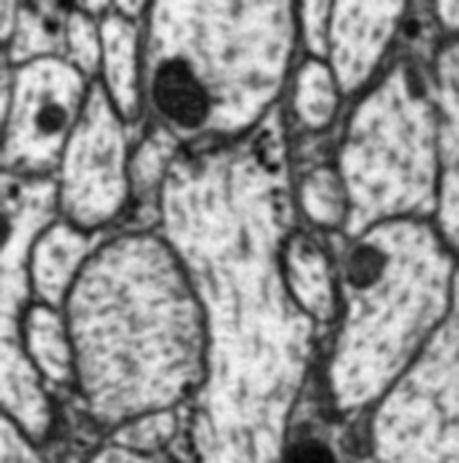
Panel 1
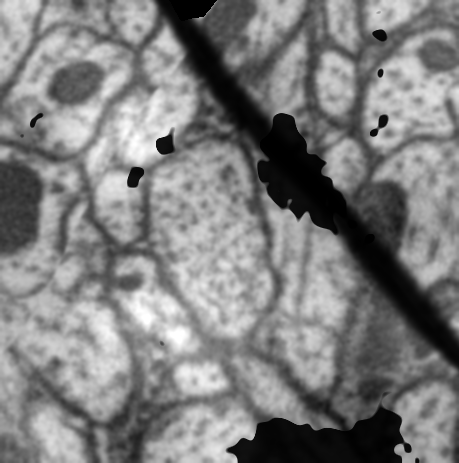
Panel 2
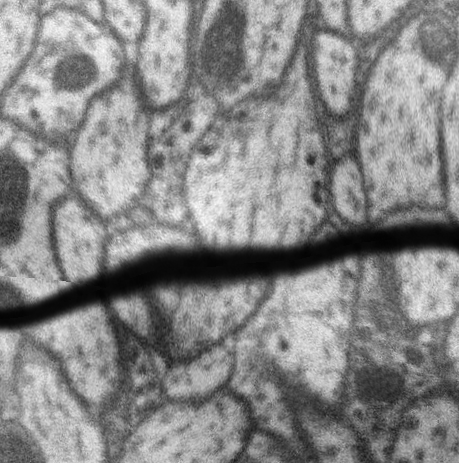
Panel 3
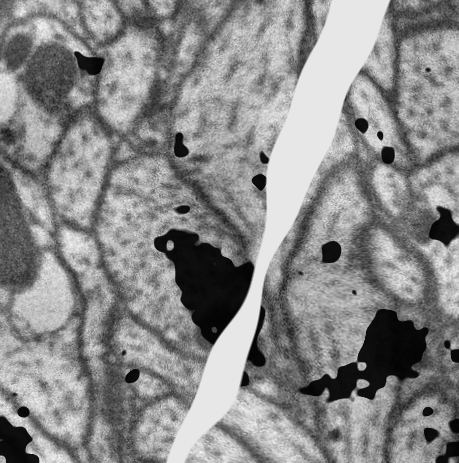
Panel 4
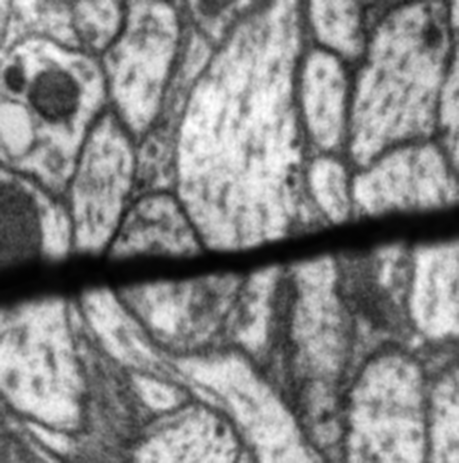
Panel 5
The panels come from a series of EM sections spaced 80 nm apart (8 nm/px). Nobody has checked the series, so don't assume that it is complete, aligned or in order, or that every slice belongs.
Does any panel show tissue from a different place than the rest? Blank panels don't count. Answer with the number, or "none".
none

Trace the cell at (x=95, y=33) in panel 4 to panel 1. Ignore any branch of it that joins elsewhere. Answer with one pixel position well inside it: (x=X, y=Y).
(x=84, y=44)

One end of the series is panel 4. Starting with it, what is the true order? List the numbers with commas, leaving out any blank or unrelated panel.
4, 5, 2, 3, 1

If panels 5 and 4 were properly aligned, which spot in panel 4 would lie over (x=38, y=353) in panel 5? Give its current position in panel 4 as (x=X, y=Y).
(x=51, y=377)

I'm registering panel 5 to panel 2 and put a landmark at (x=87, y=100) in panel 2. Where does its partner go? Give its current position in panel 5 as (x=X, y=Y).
(x=66, y=108)

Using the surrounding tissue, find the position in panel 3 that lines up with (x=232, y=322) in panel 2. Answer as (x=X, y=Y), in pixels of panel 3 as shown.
(x=227, y=314)

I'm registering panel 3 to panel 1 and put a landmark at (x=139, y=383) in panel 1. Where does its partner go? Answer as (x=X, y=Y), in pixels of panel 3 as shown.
(x=192, y=307)

